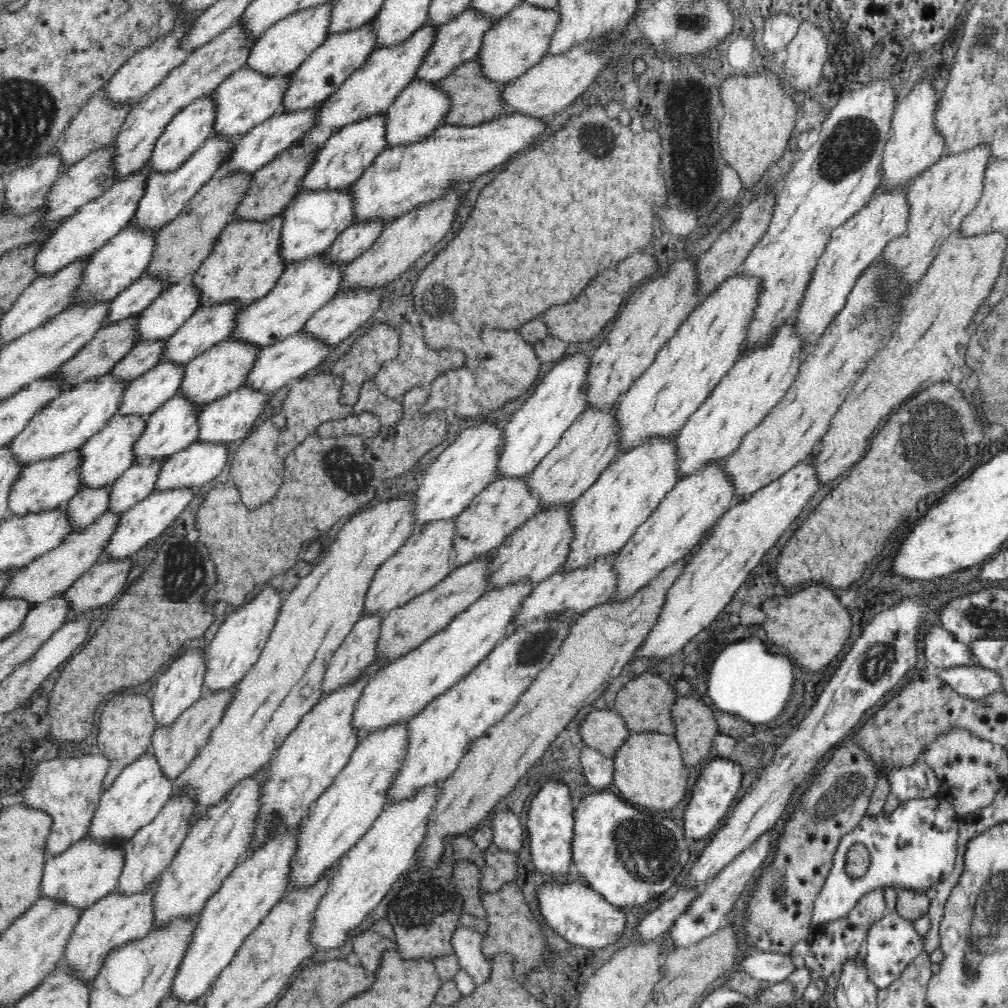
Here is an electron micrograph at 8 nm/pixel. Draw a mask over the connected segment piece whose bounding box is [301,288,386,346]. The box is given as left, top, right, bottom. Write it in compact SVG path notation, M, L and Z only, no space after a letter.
M382 288L372 289L371 292L349 292L346 296L337 295L305 322L301 333L308 336L309 340L317 341L317 344L336 346L371 318L380 307L383 296L386 296L386 293Z

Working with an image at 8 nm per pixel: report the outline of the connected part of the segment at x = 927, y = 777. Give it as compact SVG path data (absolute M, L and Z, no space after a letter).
M923 762L908 766L907 769L889 770L885 775L891 789L883 806L887 811L893 811L908 799L937 798L940 790L937 774Z

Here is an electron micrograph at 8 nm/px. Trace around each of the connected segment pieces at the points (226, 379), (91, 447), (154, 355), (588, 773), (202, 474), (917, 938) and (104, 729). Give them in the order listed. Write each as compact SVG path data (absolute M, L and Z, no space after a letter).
M230 340L215 344L185 365L178 396L185 397L189 404L200 408L230 394L245 382L245 377L252 368L253 362L256 362L258 353L259 349L256 345L237 344L236 341Z
M114 415L100 432L93 434L80 448L81 463L77 467L82 489L111 487L125 470L133 464L133 443L144 432L144 417L120 417Z
M142 340L126 353L112 368L111 375L120 382L132 382L155 368L161 358L165 340Z
M586 745L580 751L580 772L584 778L588 778L590 786L612 788L613 757L604 756L599 750Z
M190 444L172 454L160 467L156 491L190 489L199 491L211 480L220 479L225 470L227 445Z
M895 910L877 920L869 929L866 939L866 971L868 979L878 990L888 989L898 981L908 966L923 951L921 936L917 933L913 921L902 918Z
M120 694L112 698L104 708L104 714L100 714L100 732L98 732L97 751L107 755L110 767L103 780L103 790L106 790L114 779L126 766L132 765L141 754L148 751L152 744L152 735L156 730L155 714L152 712L150 696L138 696L138 694Z

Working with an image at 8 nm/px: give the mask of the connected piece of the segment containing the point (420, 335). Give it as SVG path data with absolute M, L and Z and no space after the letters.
M408 321L400 326L399 330L398 354L393 359L383 362L374 378L378 389L386 396L400 399L412 388L429 387L432 380L441 372L464 365L465 356L460 349L452 347L441 350L430 349L425 341L423 328L418 323L412 324Z

